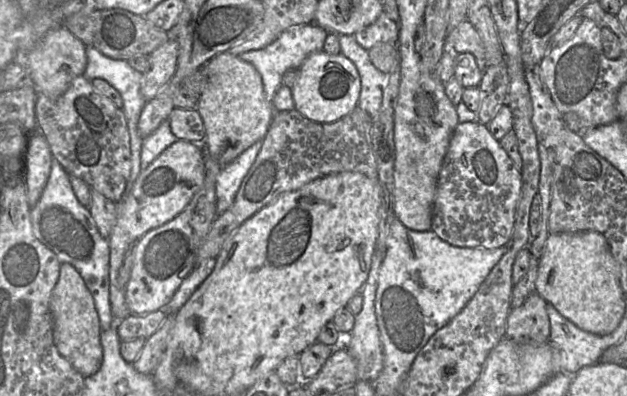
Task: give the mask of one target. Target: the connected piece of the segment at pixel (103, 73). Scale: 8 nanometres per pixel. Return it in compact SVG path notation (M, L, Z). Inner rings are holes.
M86 46L86 56L87 66L83 74L84 77L90 81L95 78L107 81L120 93L123 100L122 110L127 121L131 147L131 175L126 187L126 191L130 191L141 172L141 148L143 138L139 134L138 122L142 109L147 102L140 91L143 74L131 67L128 61L111 59L92 46Z

